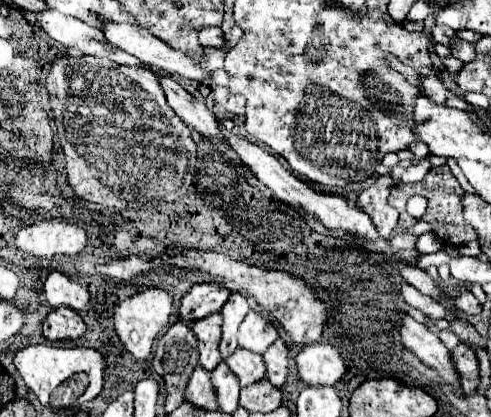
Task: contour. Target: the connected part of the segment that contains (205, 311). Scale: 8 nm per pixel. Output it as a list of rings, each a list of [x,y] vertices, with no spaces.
[[[197,283],[191,291],[181,299],[181,317],[187,321],[195,321],[207,317],[211,313],[221,311],[227,303],[231,291],[217,283]]]

